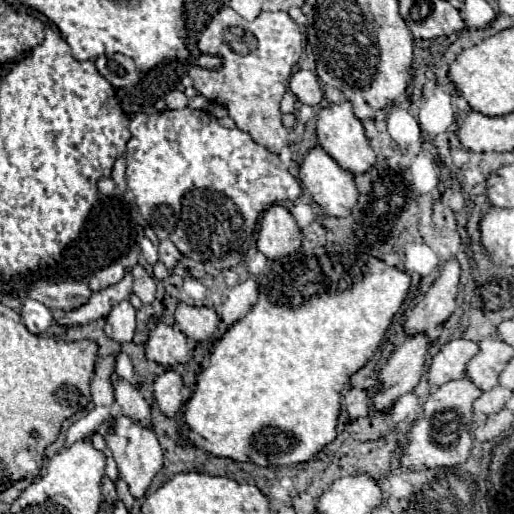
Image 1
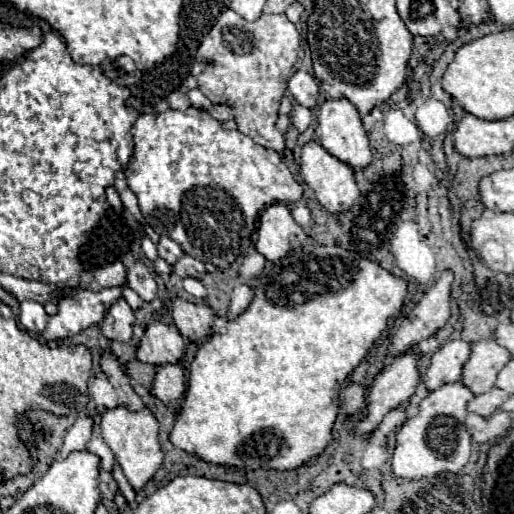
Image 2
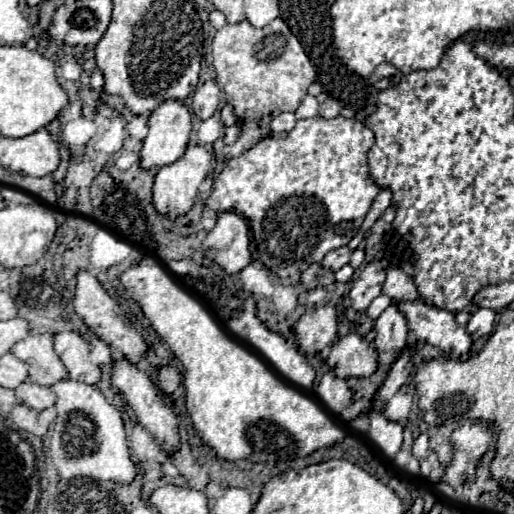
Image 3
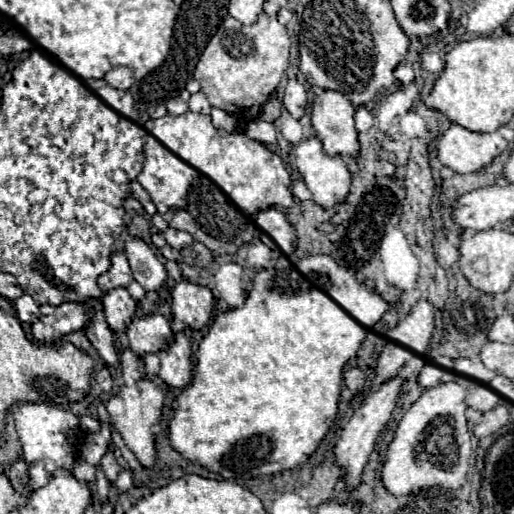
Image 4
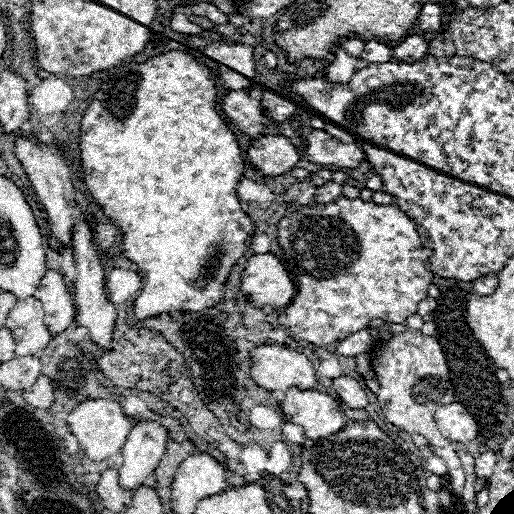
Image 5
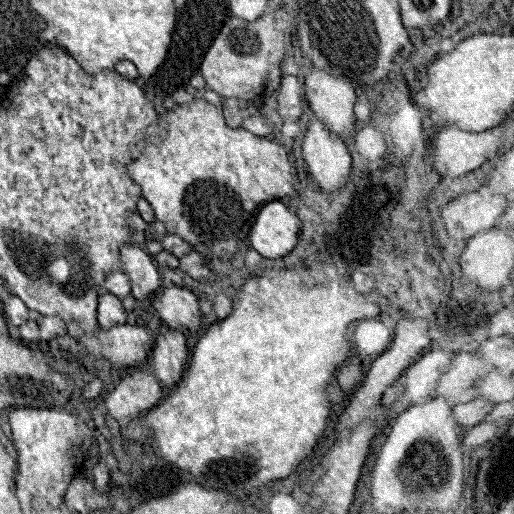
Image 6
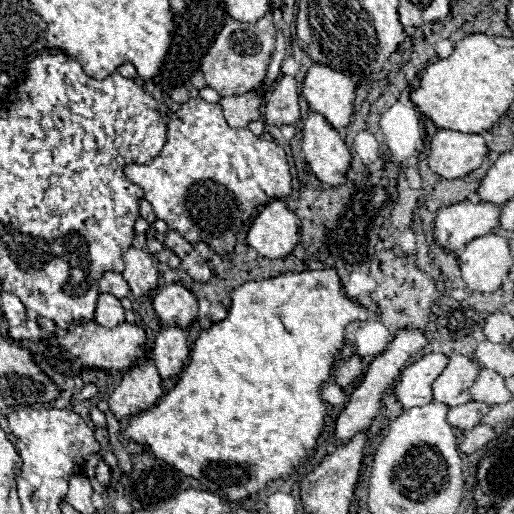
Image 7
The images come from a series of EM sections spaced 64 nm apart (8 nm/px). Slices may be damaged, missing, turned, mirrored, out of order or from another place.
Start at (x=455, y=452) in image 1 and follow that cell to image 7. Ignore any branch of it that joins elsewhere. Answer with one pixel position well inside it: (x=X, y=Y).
(x=413, y=477)

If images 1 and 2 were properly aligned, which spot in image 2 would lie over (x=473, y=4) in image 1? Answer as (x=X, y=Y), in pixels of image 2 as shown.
(x=473, y=4)

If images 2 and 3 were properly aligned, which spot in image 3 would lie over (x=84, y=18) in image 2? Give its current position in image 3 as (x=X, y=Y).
(x=426, y=23)

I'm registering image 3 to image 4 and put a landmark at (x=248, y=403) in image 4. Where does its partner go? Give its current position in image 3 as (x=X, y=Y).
(x=279, y=393)

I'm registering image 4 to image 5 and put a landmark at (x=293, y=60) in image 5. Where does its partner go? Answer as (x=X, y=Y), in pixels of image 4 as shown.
(x=84, y=362)

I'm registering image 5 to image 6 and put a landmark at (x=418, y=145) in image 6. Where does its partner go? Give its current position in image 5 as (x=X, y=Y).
(x=231, y=447)

